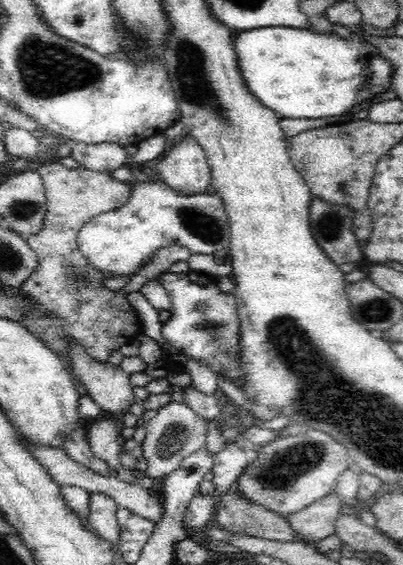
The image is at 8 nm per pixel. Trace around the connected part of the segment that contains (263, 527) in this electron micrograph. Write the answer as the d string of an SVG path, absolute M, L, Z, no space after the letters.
M234 486L220 496L216 512L217 524L226 532L241 532L278 542L298 540L296 531L284 517L244 498Z

